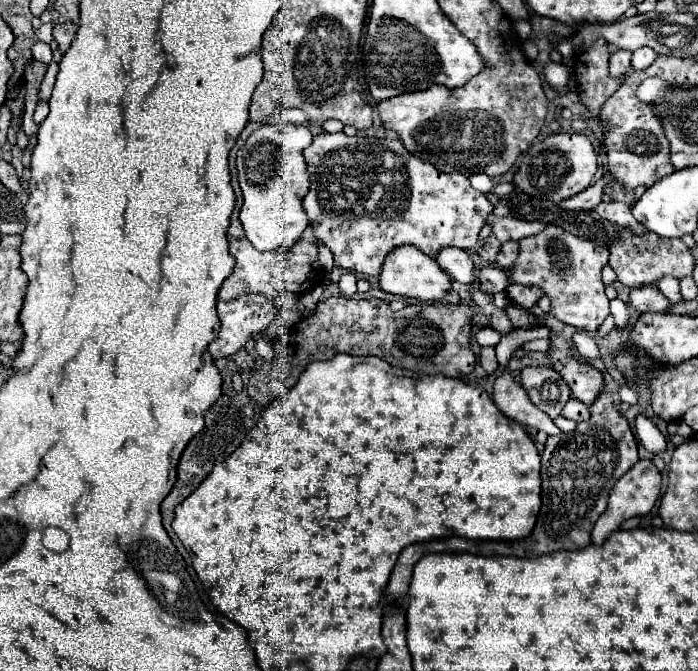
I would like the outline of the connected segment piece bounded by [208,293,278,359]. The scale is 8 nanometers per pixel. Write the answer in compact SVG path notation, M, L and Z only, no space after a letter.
M250 293L250 295L244 295L244 297L238 297L238 299L232 299L232 301L218 301L218 315L222 319L222 327L220 327L220 333L218 337L208 345L208 351L214 359L220 359L220 357L230 357L238 352L238 349L244 347L244 343L264 331L278 315L278 309L274 305L274 301L266 295L258 295L258 293Z

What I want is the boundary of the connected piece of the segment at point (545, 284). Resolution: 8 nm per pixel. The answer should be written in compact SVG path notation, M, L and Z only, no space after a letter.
M550 225L542 233L526 237L520 241L520 255L514 263L514 273L508 275L500 267L496 269L480 269L480 289L494 295L500 289L506 289L510 283L520 285L538 285L550 297L550 315L560 319L562 323L596 331L604 319L610 315L608 297L604 293L602 283L602 267L608 263L608 249L604 245L596 245L592 241L580 239L562 227Z

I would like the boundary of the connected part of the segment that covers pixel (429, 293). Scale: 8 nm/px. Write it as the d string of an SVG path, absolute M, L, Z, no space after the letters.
M402 245L402 247L396 247L394 251L390 251L386 255L386 261L382 265L382 273L378 279L380 279L380 287L386 293L416 297L420 301L440 301L452 289L450 277L446 275L446 271L442 271L442 267L436 265L436 259L428 257L414 245Z

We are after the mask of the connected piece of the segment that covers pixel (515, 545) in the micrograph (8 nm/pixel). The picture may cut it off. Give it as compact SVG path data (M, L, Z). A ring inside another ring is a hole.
M606 391L592 403L590 421L578 423L574 435L548 437L542 453L542 505L544 505L544 523L538 521L532 535L520 541L468 541L462 537L448 537L436 541L424 541L406 547L396 567L390 575L386 593L388 603L394 607L404 607L408 595L408 583L412 577L412 567L426 553L474 553L482 557L492 555L512 555L512 557L540 557L556 551L578 551L590 545L590 533L598 519L598 499L600 515L606 509L608 493L616 481L638 461L638 445L628 427L626 417L612 405L612 399Z

